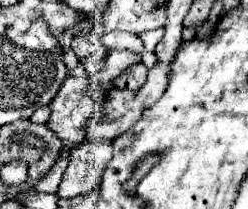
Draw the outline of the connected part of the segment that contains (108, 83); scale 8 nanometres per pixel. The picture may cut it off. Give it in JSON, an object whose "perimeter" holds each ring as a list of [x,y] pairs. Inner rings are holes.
{"perimeter":[[[109,50],[99,74],[97,74],[97,82],[101,92],[105,94],[105,102],[101,106],[101,112],[105,112],[105,104],[107,104],[107,94],[115,88],[115,78],[119,78],[129,66],[139,64],[141,62],[141,54],[133,52],[133,50]]]}

